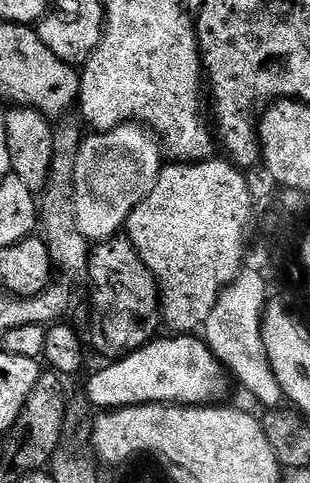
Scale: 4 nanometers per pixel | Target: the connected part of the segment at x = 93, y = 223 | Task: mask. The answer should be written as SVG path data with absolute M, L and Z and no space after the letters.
M143 125L92 132L81 141L74 168L74 212L89 243L107 242L128 225L130 212L146 200L162 173L162 146Z

